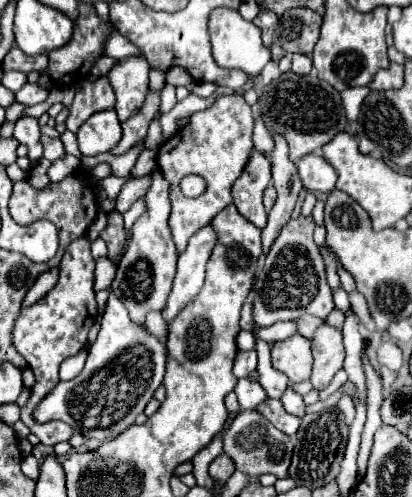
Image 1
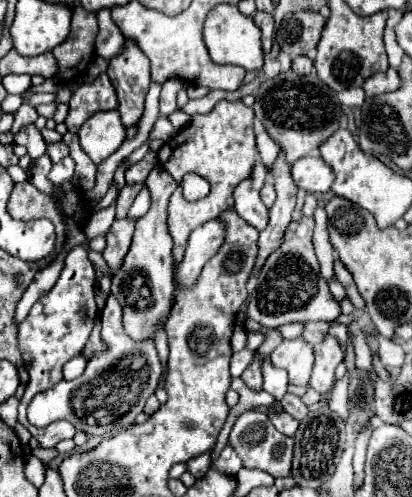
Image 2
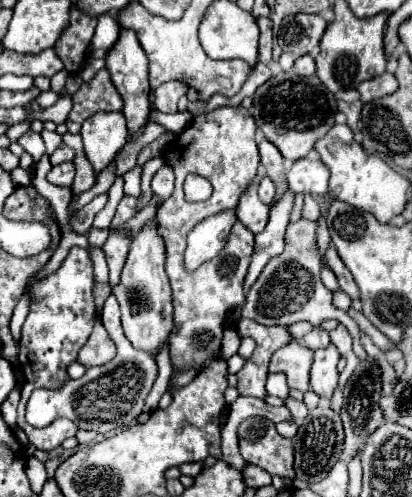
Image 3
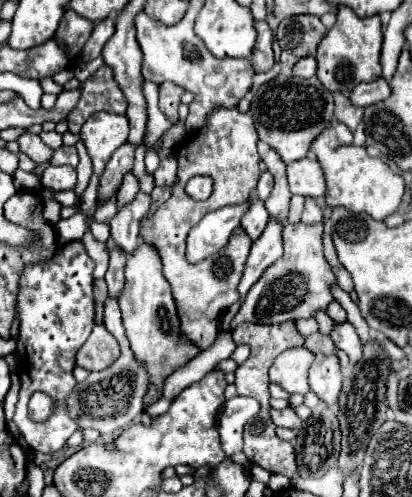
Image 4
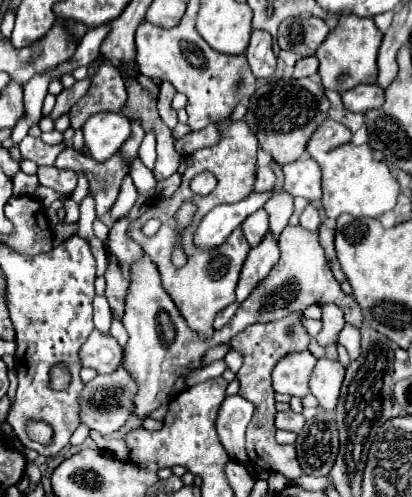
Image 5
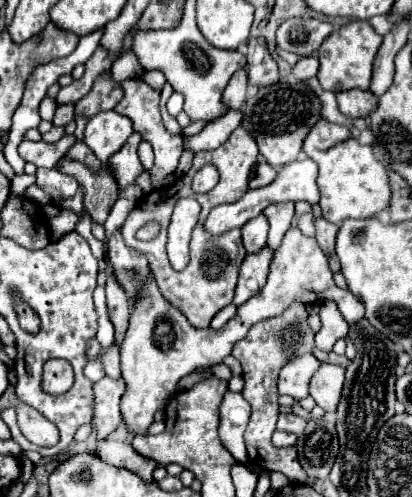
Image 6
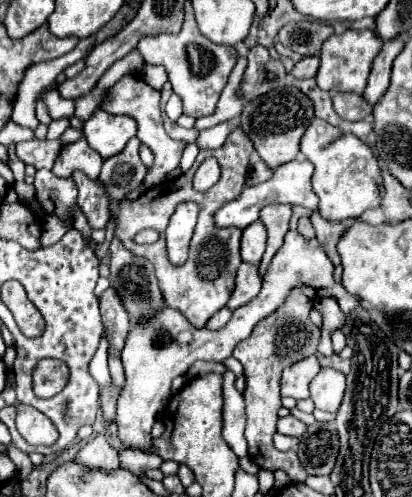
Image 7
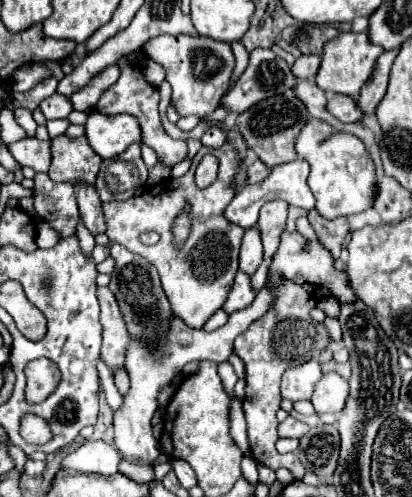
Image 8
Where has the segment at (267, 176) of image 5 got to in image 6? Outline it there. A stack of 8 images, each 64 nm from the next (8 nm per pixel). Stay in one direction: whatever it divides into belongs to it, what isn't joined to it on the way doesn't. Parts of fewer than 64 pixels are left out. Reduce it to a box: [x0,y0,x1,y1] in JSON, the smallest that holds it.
[250,162,276,188]

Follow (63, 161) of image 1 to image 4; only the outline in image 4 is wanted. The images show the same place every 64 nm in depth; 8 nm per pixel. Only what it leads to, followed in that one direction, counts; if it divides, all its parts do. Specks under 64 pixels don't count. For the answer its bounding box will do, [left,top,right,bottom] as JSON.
[42,166,76,190]

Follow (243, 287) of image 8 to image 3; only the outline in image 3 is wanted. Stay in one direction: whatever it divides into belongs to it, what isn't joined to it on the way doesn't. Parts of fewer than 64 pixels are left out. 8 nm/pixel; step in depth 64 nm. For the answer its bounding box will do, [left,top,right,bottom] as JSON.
[244,190,294,292]

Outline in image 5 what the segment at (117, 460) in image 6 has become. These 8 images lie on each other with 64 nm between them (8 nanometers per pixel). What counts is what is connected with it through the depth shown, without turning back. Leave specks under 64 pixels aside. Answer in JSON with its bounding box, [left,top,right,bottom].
[90,432,130,460]

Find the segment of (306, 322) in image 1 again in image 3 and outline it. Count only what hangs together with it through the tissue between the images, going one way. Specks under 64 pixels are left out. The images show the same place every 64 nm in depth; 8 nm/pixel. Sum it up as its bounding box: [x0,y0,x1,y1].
[304,328,330,350]

